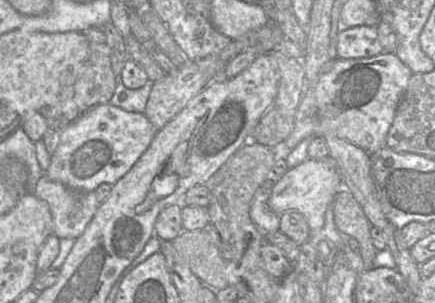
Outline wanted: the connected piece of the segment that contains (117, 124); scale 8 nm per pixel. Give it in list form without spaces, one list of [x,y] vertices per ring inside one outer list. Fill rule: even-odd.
[[[110,103],[97,105],[63,131],[45,173],[76,191],[95,191],[102,183],[113,185],[133,167],[157,131],[144,113],[127,112]]]

